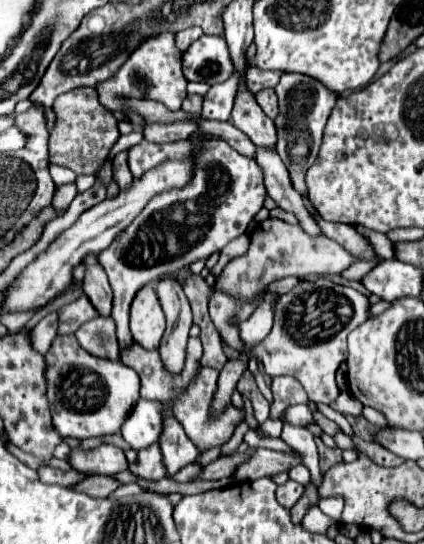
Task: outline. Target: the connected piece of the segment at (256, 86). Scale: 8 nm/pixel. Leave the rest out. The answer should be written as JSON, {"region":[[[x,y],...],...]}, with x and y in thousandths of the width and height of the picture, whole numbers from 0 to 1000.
{"region":[[[592,121],[583,132],[583,158],[601,173],[620,162],[644,162],[644,154],[653,154],[663,140],[667,140],[667,132],[658,132],[658,129],[616,129],[606,121]]]}

